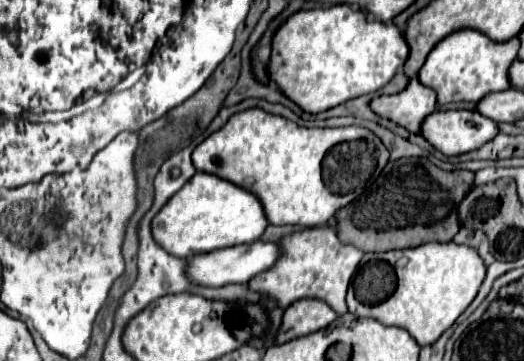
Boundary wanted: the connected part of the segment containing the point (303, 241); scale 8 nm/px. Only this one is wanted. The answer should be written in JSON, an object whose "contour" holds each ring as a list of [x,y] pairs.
{"contour":[[[316,227],[310,231],[302,231],[302,233],[292,233],[284,237],[280,245],[284,251],[282,253],[284,259],[278,259],[278,263],[272,269],[254,277],[250,281],[250,287],[254,291],[268,295],[270,307],[276,303],[280,307],[290,307],[298,299],[316,297],[316,299],[328,301],[328,305],[334,307],[336,313],[344,315],[348,311],[344,297],[346,297],[348,285],[354,273],[360,267],[364,251],[356,249],[356,245],[352,243],[342,243],[338,235],[328,227]]]}

